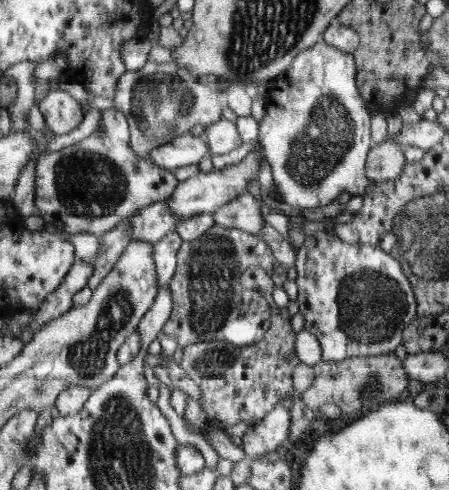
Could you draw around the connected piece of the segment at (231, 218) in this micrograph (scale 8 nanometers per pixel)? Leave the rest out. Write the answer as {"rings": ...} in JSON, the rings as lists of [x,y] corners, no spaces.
{"rings":[[[249,192],[232,198],[228,204],[216,209],[212,214],[216,225],[249,231],[258,236],[262,225],[266,223],[260,204]]]}

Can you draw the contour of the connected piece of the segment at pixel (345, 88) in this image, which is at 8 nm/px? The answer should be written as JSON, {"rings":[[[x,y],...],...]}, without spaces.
{"rings":[[[323,38],[294,57],[290,67],[268,80],[266,114],[258,128],[258,140],[271,166],[275,186],[286,204],[312,210],[334,202],[340,194],[363,195],[369,186],[364,162],[370,152],[370,114],[358,92],[357,63],[351,53],[328,45]]]}

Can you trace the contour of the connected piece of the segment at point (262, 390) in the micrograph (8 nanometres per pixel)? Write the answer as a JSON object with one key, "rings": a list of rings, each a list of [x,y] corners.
{"rings":[[[250,266],[240,276],[240,285],[244,289],[258,290],[269,298],[272,321],[270,330],[260,342],[248,346],[236,346],[226,341],[204,341],[183,347],[181,368],[194,380],[200,388],[200,401],[208,420],[216,421],[218,428],[232,426],[238,422],[246,422],[252,426],[260,422],[282,398],[293,396],[290,407],[290,437],[286,444],[292,444],[304,430],[308,430],[315,411],[307,406],[307,398],[294,390],[292,375],[294,367],[299,363],[295,351],[296,333],[290,326],[291,316],[287,310],[281,309],[273,300],[276,287],[268,273],[260,266]]]}

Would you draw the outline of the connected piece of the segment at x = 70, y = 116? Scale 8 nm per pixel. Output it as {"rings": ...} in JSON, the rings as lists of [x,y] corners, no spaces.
{"rings":[[[59,87],[50,89],[38,108],[52,134],[68,134],[84,120],[82,106]]]}

